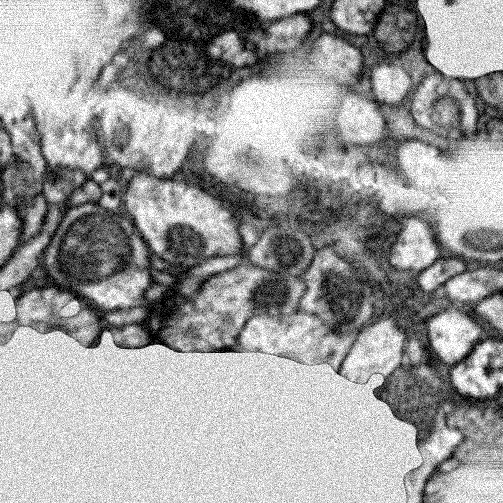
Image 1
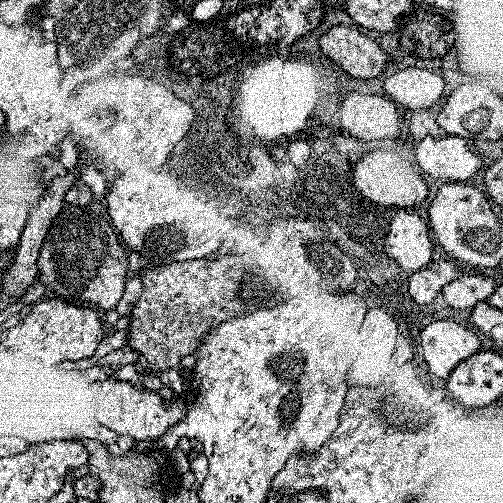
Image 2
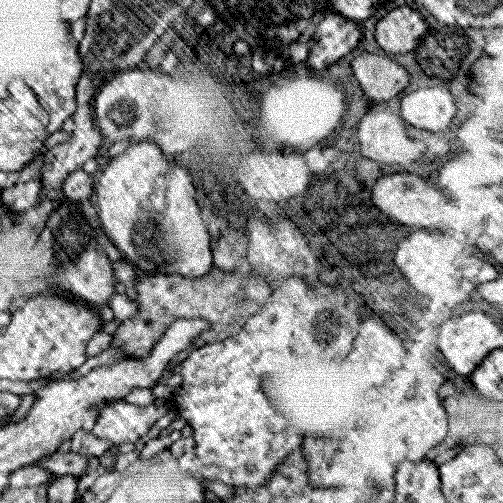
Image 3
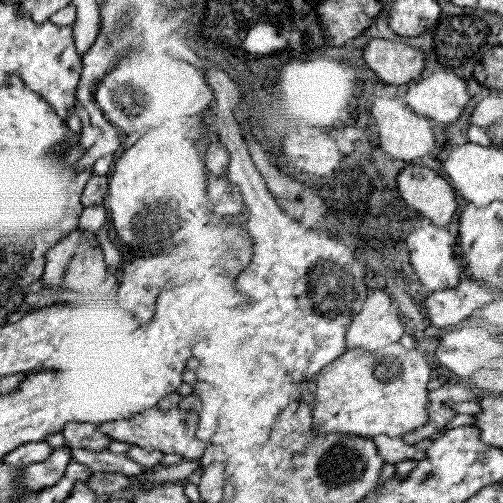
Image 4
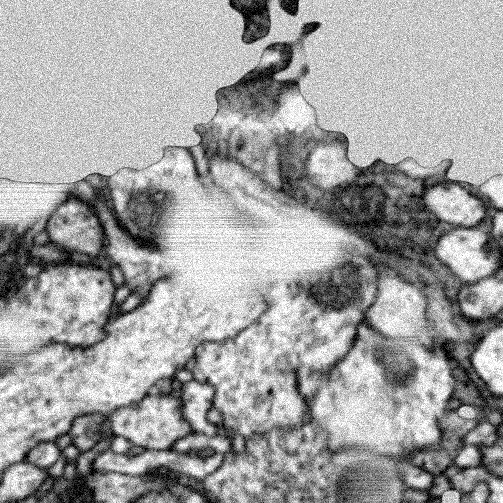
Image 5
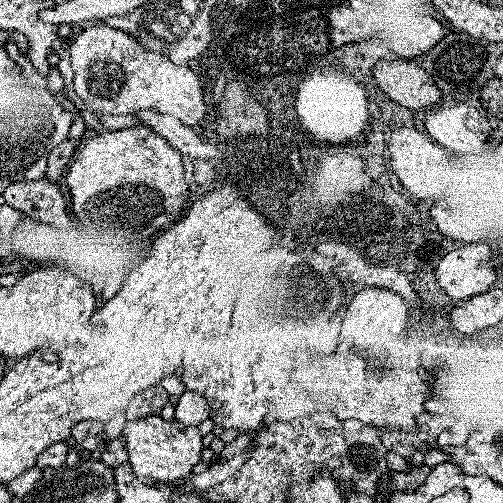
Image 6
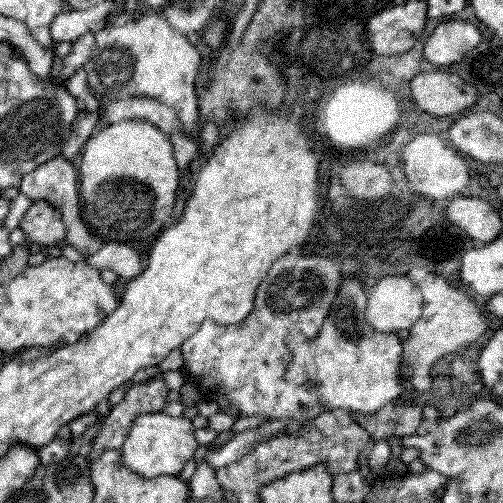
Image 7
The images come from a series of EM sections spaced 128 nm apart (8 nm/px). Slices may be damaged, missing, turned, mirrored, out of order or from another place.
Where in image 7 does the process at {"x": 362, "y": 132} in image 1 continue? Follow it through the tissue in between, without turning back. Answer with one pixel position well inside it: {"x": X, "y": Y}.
{"x": 429, "y": 165}

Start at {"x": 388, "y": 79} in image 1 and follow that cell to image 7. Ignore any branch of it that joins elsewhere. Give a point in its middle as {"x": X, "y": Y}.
{"x": 486, "y": 137}

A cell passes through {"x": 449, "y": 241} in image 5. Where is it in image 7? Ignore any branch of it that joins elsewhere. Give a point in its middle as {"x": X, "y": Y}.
{"x": 489, "y": 270}

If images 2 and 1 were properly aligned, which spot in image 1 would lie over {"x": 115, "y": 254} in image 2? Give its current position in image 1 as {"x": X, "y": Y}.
{"x": 123, "y": 245}

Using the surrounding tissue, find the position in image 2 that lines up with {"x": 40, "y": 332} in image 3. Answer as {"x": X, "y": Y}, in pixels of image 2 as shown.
{"x": 51, "y": 326}

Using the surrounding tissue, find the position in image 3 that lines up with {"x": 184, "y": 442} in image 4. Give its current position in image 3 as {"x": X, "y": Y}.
{"x": 153, "y": 437}

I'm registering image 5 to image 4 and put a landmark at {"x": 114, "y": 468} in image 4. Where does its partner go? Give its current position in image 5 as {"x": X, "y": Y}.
{"x": 110, "y": 459}

